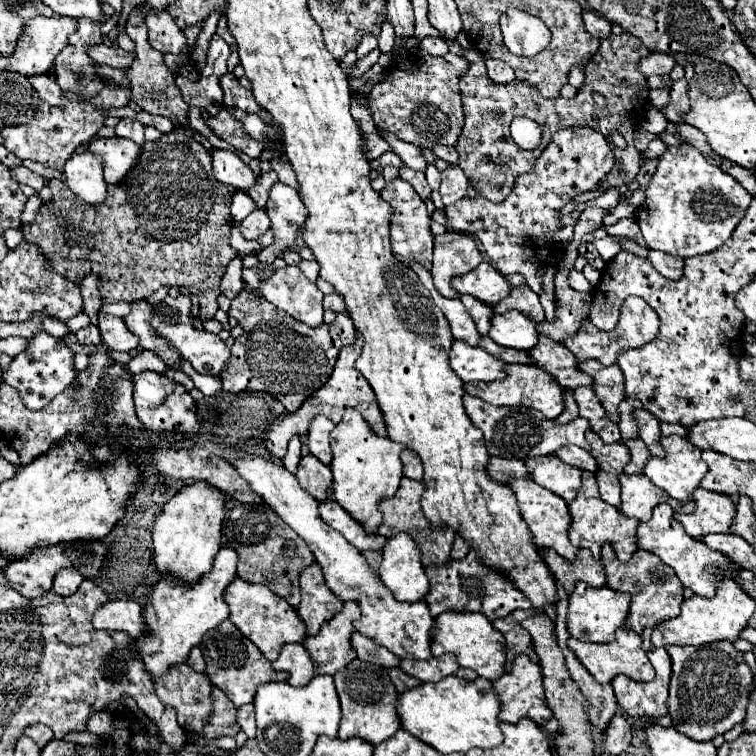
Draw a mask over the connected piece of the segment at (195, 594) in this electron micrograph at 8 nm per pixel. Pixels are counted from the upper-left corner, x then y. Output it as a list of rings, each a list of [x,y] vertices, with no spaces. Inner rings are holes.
[[[222,546],[216,554],[214,568],[204,574],[200,582],[184,584],[174,576],[162,576],[160,582],[152,586],[148,602],[144,606],[150,636],[136,640],[136,648],[142,654],[146,670],[152,678],[160,678],[170,666],[186,662],[186,654],[196,644],[200,644],[202,636],[228,618],[228,606],[222,600],[222,592],[236,578],[236,558],[238,554],[234,554],[230,546]]]

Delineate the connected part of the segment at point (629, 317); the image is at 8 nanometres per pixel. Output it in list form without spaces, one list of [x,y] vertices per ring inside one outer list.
[[[628,298],[622,306],[622,314],[620,314],[620,320],[614,330],[610,330],[608,334],[602,330],[594,330],[594,324],[590,322],[590,318],[586,318],[582,322],[582,328],[564,340],[564,346],[574,354],[576,362],[586,362],[590,358],[596,358],[604,366],[612,366],[612,364],[616,364],[616,360],[622,352],[640,348],[646,342],[654,340],[656,332],[658,332],[658,316],[654,314],[654,310],[650,310],[650,306],[642,298]]]

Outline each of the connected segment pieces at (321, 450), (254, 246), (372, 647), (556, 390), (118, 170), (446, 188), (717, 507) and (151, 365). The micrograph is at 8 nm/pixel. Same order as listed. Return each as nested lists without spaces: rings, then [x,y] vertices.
[[[318,416],[312,420],[312,426],[310,426],[310,432],[308,432],[308,448],[310,448],[310,454],[316,456],[322,464],[330,464],[330,442],[328,442],[328,436],[330,432],[334,430],[334,422],[328,420],[326,416]]]
[[[234,224],[234,228],[232,228],[230,244],[232,244],[232,248],[234,248],[240,256],[248,256],[248,254],[252,254],[252,252],[260,252],[264,249],[260,242],[248,242],[248,240],[244,240],[244,238],[238,234],[238,224]]]
[[[352,632],[350,636],[350,644],[352,648],[358,652],[358,658],[364,660],[364,662],[374,662],[374,664],[380,664],[380,666],[398,666],[398,658],[394,654],[390,654],[386,648],[370,642],[370,638],[366,636],[360,636],[358,632]]]
[[[508,364],[504,368],[506,378],[504,380],[494,380],[494,382],[470,382],[464,384],[464,390],[488,404],[494,406],[526,406],[542,412],[546,418],[556,418],[564,410],[564,400],[562,400],[562,388],[546,374],[540,366],[526,366],[526,364]]]
[[[98,138],[90,142],[88,150],[104,158],[104,180],[108,184],[122,184],[128,172],[138,164],[142,148],[132,140],[122,138]]]
[[[449,165],[441,172],[440,196],[444,206],[450,206],[464,198],[468,189],[468,178],[458,165]]]
[[[696,488],[692,494],[696,510],[692,514],[674,514],[672,518],[680,522],[688,536],[702,538],[712,532],[726,534],[736,514],[736,506],[724,494],[712,494],[704,488]]]
[[[140,352],[136,358],[132,358],[128,364],[126,364],[128,372],[130,374],[136,374],[136,372],[142,372],[142,370],[154,370],[154,372],[164,372],[168,366],[154,354],[146,354],[146,352]]]

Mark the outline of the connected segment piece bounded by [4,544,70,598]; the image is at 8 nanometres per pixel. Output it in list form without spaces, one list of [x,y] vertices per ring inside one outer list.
[[[58,544],[54,550],[34,550],[24,560],[14,560],[4,568],[8,584],[24,598],[40,598],[52,588],[52,578],[58,568],[70,568],[66,546]]]

